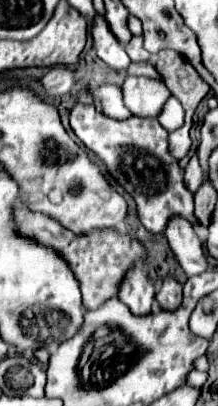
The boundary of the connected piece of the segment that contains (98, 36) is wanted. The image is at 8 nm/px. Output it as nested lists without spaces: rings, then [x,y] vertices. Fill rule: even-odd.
[[[95,16],[91,26],[91,36],[93,36],[93,48],[97,56],[107,66],[111,66],[113,70],[123,70],[131,64],[125,48],[119,44],[119,40],[115,40],[115,34],[109,30],[109,24],[105,22],[105,18]]]

